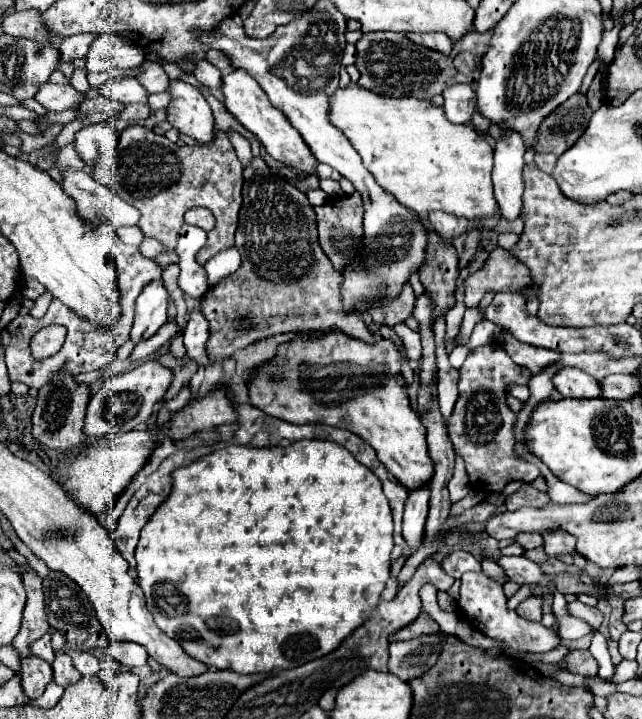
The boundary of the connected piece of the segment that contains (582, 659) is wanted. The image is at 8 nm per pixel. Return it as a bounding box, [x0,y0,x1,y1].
[566,650,598,676]

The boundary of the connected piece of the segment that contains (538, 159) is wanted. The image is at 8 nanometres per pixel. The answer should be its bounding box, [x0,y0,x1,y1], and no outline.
[534,154,556,174]

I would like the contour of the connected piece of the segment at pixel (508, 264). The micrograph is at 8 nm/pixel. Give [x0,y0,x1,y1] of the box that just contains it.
[464,248,530,308]

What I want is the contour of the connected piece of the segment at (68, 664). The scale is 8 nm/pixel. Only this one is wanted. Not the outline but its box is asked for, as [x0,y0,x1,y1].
[52,652,82,688]

